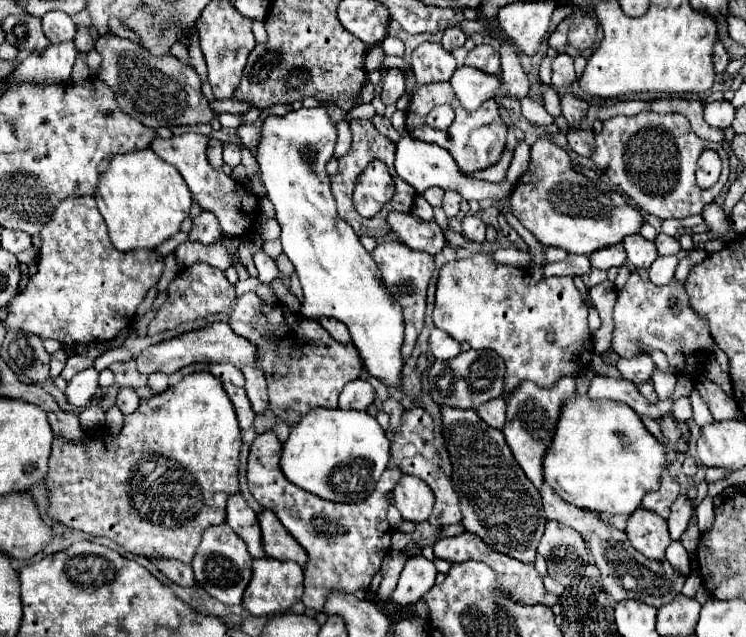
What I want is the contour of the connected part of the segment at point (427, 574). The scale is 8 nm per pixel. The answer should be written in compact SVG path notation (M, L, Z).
M422 555L410 557L400 573L398 585L392 593L392 601L398 605L412 605L434 585L436 567Z

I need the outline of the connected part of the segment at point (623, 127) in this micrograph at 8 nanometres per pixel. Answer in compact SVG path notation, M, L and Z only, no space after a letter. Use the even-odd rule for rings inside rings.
M638 113L634 117L624 117L624 115L616 115L608 121L604 121L604 131L596 135L596 151L592 155L592 161L598 165L598 169L602 173L608 175L608 179L642 211L656 215L658 219L686 219L690 215L700 215L704 205L712 203L724 183L728 181L728 155L722 149L722 143L712 143L712 141L704 141L700 139L692 129L688 119L682 113L666 113L666 115L658 115L658 113ZM704 149L716 149L720 151L720 159L722 159L722 175L718 179L718 183L712 189L700 189L696 185L696 177L694 177L694 169L696 169L696 159Z

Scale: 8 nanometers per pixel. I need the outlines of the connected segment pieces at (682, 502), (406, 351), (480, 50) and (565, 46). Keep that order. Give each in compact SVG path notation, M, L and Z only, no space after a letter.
M705 480L700 483L700 490L695 499L690 499L686 495L680 495L672 507L670 507L670 517L668 517L668 529L672 539L680 539L680 535L686 531L690 517L692 517L692 509L699 505L707 496L708 484Z
M386 241L378 243L376 249L372 251L372 259L376 261L378 269L382 271L382 281L384 287L390 291L390 295L400 303L402 315L404 315L404 345L402 345L402 359L408 361L412 355L412 349L416 345L416 339L424 327L424 313L426 313L426 289L428 281L434 275L434 257L426 253L416 253L410 251L404 243L398 241Z
M478 45L468 53L466 65L476 67L490 75L498 75L500 73L500 53L490 45Z
M564 19L558 29L548 37L550 47L554 47L558 53L568 53L568 55L578 55L578 49L570 47L568 43L568 29L570 29L570 19Z

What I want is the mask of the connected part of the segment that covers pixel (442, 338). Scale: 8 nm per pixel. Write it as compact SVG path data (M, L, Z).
M434 329L430 333L430 355L434 359L450 359L460 353L460 343L454 341L450 335L446 335L440 329Z

